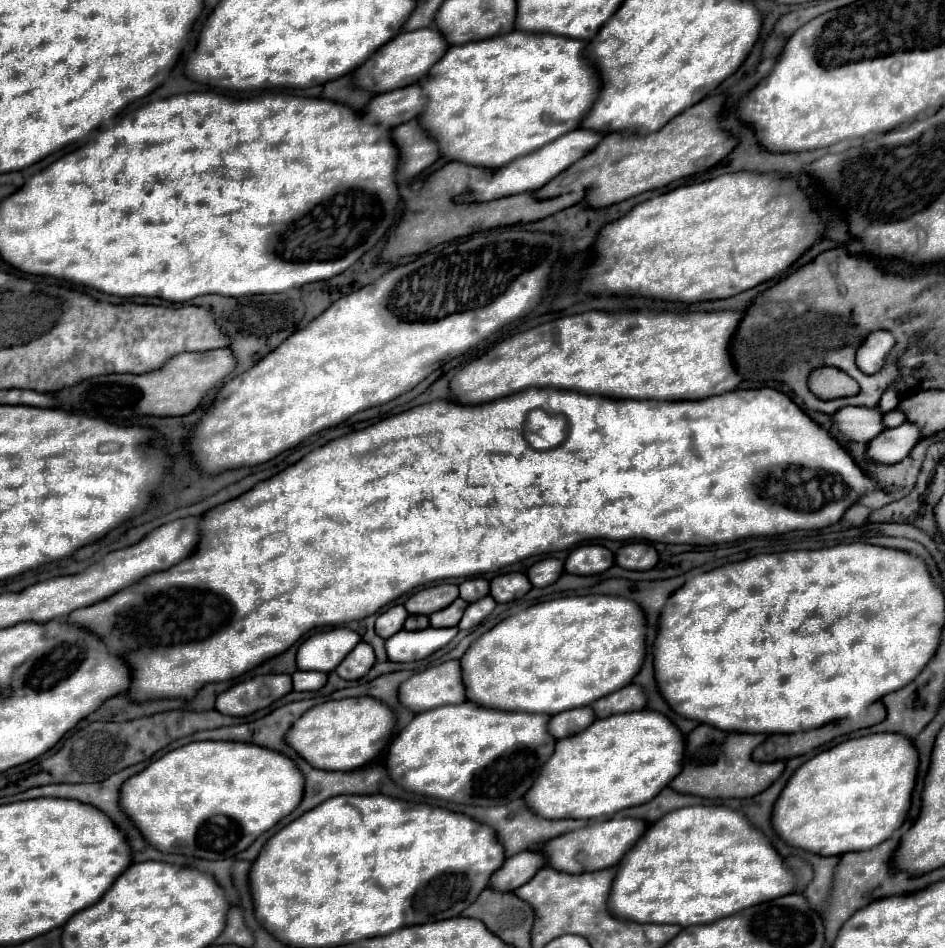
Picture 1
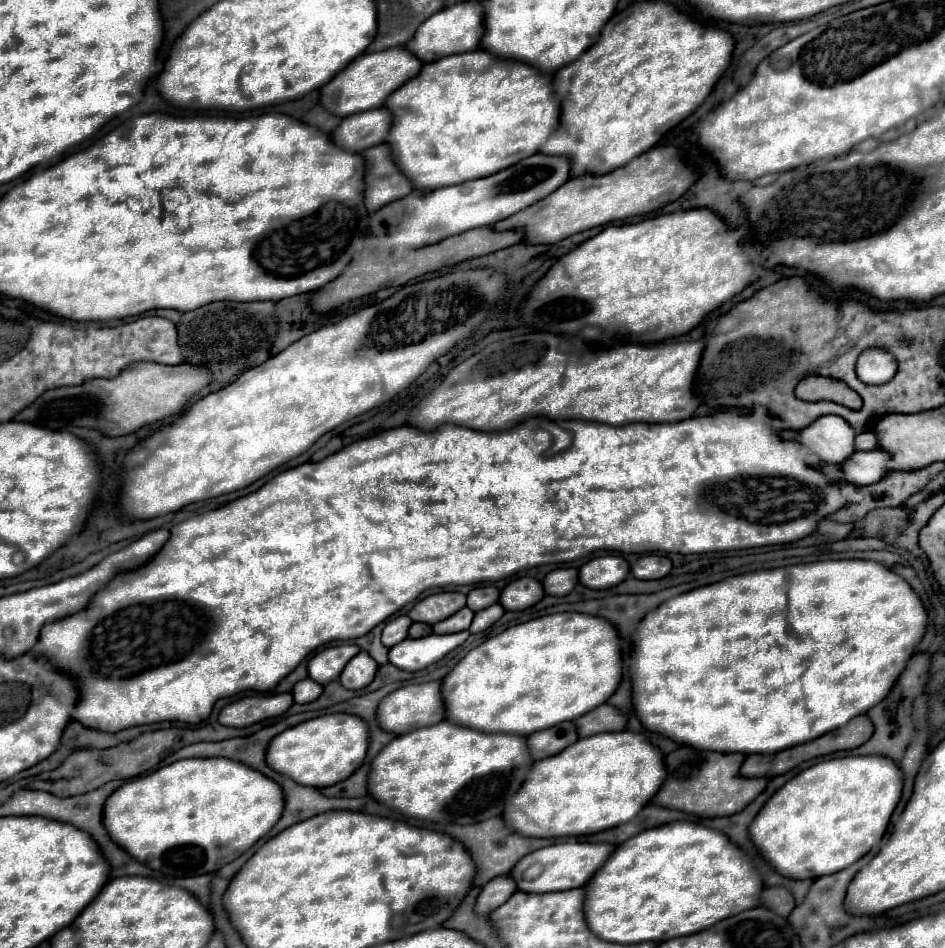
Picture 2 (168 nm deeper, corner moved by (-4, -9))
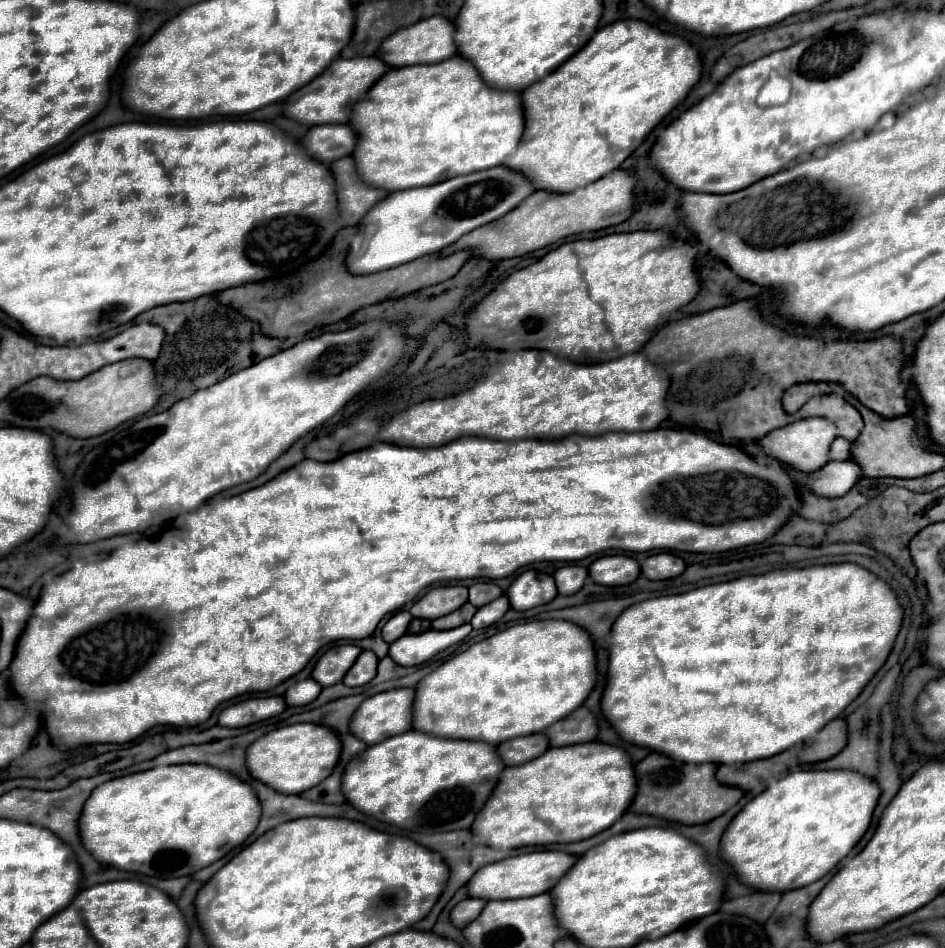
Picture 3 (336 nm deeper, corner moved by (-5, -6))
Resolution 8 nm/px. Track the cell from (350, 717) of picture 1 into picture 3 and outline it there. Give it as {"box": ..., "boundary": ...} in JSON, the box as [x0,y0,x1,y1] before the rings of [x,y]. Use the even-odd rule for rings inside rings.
{"box":[245,724,341,794],"boundary":[[[293,724],[257,738],[245,750],[245,766],[255,780],[261,780],[269,788],[281,794],[301,794],[323,782],[333,772],[339,754],[341,742],[331,728],[321,724]]]}

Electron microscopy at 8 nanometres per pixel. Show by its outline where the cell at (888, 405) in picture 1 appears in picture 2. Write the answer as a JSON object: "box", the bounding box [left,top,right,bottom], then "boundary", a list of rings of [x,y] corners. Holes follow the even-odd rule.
{"box":[800,415,856,463],"boundary":[[[824,415],[800,431],[800,443],[824,463],[844,463],[856,453],[856,431],[838,415]]]}

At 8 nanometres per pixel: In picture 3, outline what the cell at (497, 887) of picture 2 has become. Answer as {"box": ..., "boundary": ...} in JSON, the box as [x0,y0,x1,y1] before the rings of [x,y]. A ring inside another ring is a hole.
{"box":[449,898,485,928],"boundary":[[[479,898],[461,900],[461,902],[455,904],[453,910],[449,912],[449,920],[451,920],[453,926],[465,928],[471,920],[475,920],[475,916],[479,916],[479,912],[483,910],[483,906],[485,906],[485,900],[479,900]]]}

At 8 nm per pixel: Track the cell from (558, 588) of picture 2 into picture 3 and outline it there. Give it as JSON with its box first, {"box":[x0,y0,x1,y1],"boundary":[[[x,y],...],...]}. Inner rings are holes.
{"box":[553,566,589,596],"boundary":[[[563,566],[553,574],[561,596],[571,596],[571,594],[579,592],[583,588],[587,576],[589,576],[589,570],[583,566]]]}

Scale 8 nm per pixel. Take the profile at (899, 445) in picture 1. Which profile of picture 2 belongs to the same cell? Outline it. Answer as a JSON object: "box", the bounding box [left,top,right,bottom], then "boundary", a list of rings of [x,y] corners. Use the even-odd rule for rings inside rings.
{"box":[842,449,890,485],"boundary":[[[882,449],[856,451],[842,465],[844,479],[856,485],[872,485],[890,471],[890,455]]]}

